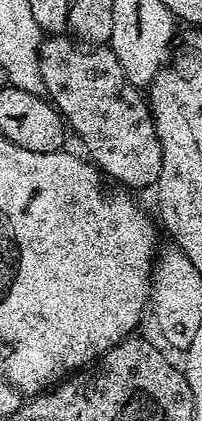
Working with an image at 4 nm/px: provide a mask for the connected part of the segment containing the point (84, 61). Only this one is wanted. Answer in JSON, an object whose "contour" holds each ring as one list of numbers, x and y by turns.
{"contour":[[69,36,46,37,39,49,39,70,43,72,45,94,65,119,68,129,77,133,78,140,85,145,84,153,92,159,102,175,109,177,110,174,115,181,125,185,122,187,133,192,145,190,148,186,149,189,156,187,159,172,163,172,163,152,155,132,153,113,149,111,146,95,139,92,138,87,132,86,123,68,119,68,115,52,108,45,86,48]]}

